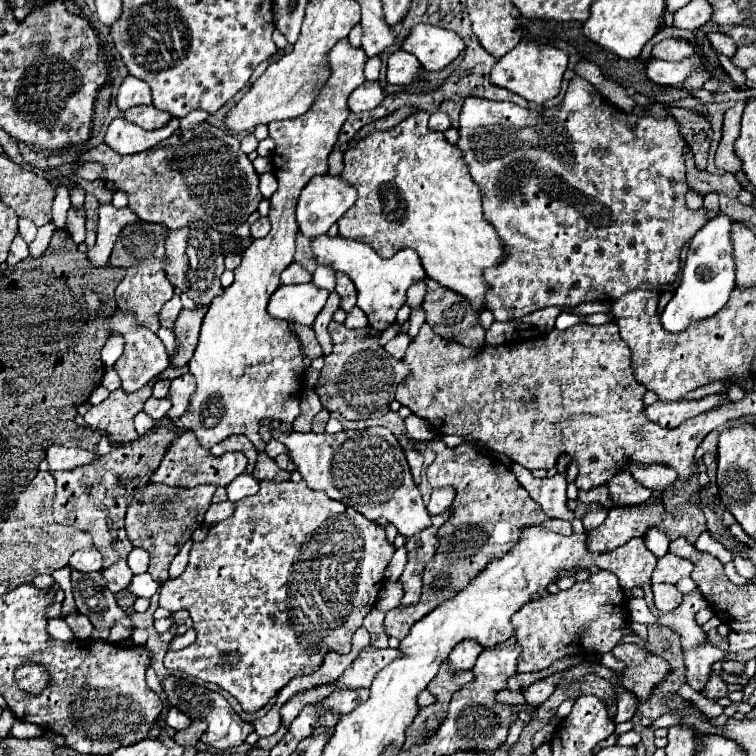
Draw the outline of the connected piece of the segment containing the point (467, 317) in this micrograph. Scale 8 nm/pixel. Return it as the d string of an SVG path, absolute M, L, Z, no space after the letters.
M428 279L426 281L426 297L422 309L426 313L426 321L438 335L458 335L468 331L478 323L478 313L472 309L470 301L440 283Z

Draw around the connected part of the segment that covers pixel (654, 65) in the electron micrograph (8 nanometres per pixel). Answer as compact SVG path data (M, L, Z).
M700 55L688 57L686 61L678 61L678 63L650 59L648 65L646 65L646 75L656 85L674 85L674 87L678 87L684 81L684 77L688 77L688 73L692 73L692 69L696 69L696 65L702 65Z

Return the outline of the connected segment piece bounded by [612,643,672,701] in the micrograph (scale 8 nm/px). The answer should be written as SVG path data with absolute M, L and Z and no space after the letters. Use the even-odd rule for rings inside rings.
M620 643L612 649L612 653L628 665L622 677L622 685L634 689L634 693L644 701L650 699L654 687L662 683L662 679L672 669L666 659L648 653L636 643Z

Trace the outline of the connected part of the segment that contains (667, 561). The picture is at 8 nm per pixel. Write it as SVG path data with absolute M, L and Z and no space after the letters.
M672 553L658 559L658 565L652 573L652 583L678 583L682 577L688 577L692 573L694 565L682 557L676 557Z

